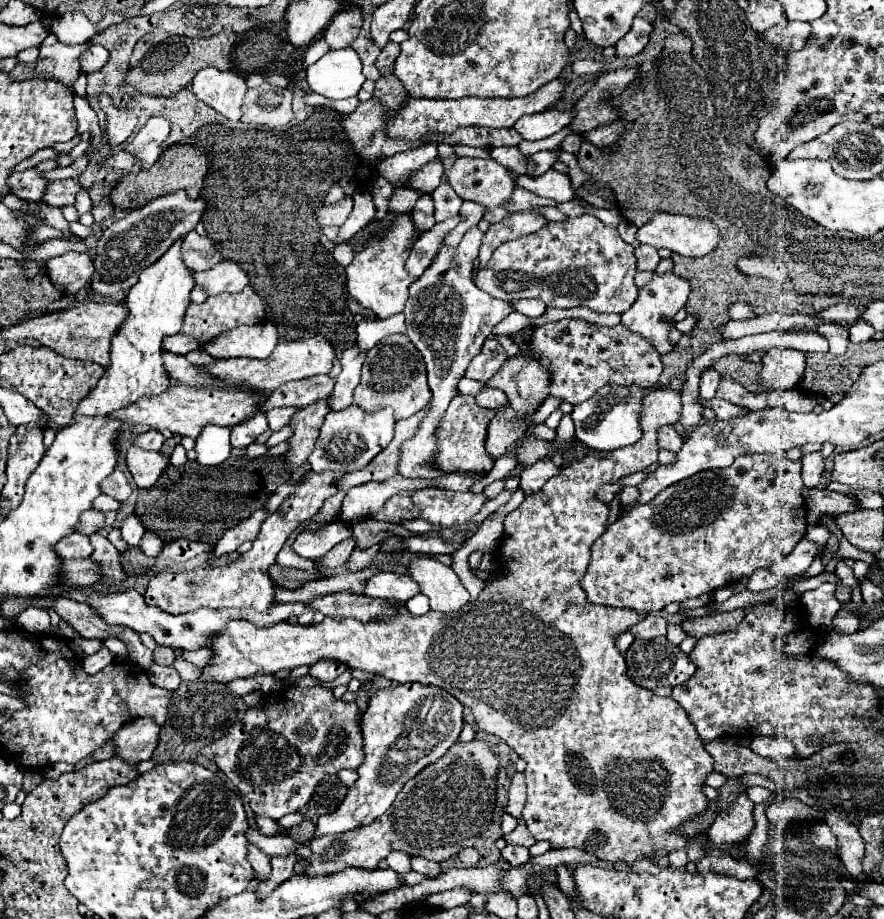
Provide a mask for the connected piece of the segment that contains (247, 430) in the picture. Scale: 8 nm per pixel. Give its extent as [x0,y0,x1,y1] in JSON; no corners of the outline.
[231,413,267,449]

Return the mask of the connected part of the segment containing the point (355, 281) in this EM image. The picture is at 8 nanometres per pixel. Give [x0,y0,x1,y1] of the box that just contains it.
[347,215,421,319]

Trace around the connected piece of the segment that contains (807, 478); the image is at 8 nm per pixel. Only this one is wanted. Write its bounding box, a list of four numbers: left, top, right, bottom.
[803,453,823,487]

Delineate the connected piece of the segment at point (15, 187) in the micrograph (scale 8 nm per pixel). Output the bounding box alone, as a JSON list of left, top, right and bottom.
[9,169,49,201]

